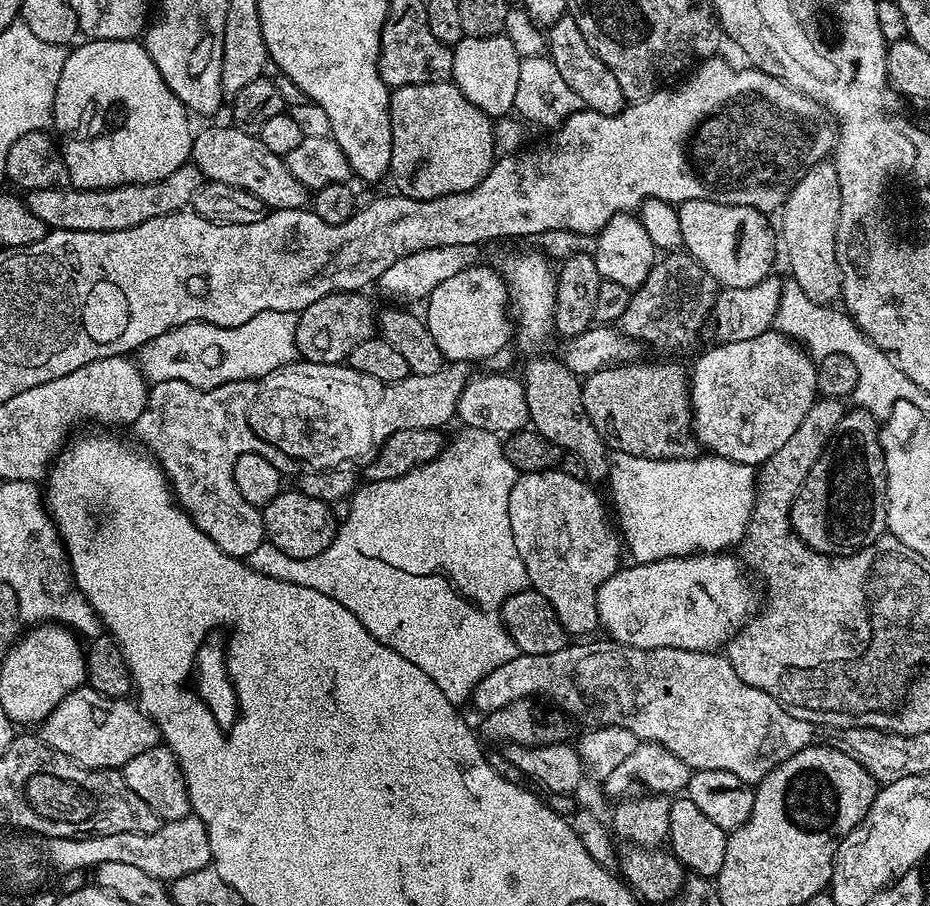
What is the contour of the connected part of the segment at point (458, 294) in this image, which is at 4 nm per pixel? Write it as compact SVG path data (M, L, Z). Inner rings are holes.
M484 262L477 263L471 268L462 270L461 273L448 278L446 282L434 287L434 290L426 297L428 312L426 311L426 323L430 335L442 350L445 361L458 364L468 364L472 360L491 361L494 354L505 351L514 340L514 321L510 315L508 302L508 288L504 284L504 277L495 267L487 268Z

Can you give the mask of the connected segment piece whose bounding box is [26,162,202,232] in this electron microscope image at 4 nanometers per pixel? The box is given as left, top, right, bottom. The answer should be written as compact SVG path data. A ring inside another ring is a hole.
M189 162L182 165L174 174L153 184L123 184L117 188L51 188L28 192L26 203L30 214L51 230L130 230L130 226L142 226L155 216L165 216L171 212L185 211L191 205L192 195L202 183L200 171Z

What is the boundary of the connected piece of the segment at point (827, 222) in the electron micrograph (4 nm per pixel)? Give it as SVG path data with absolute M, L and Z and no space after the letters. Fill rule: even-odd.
M835 163L812 165L788 191L788 197L779 209L779 216L778 236L782 241L783 255L784 252L788 255L788 264L792 267L791 279L802 286L806 298L813 305L839 301L842 293L836 257L836 231L840 217L840 187Z

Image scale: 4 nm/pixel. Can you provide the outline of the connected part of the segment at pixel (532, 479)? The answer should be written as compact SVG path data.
M548 468L545 472L526 472L517 475L514 486L510 490L510 530L514 536L514 546L518 546L518 554L524 563L524 575L527 583L538 594L542 594L542 598L546 598L546 602L550 602L550 606L554 606L554 614L558 614L558 622L562 622L565 632L572 638L584 638L587 632L597 631L600 619L598 618L598 610L596 609L596 595L602 586L602 582L606 582L606 578L610 578L616 573L616 569L621 567L620 548L622 552L622 536L619 531L612 529L610 521L604 517L604 504L600 501L600 496L592 488L593 485L587 479L579 480L570 474L566 474L563 470Z

